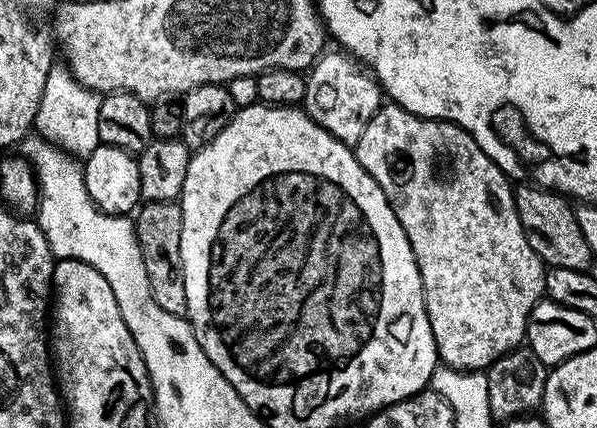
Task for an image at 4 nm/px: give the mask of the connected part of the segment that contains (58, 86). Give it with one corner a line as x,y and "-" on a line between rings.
55,64
49,76
45,76
45,92
41,92
34,129
38,137
53,143
67,154
86,156
101,145
97,132
97,116
100,112
100,95
81,85
66,64

